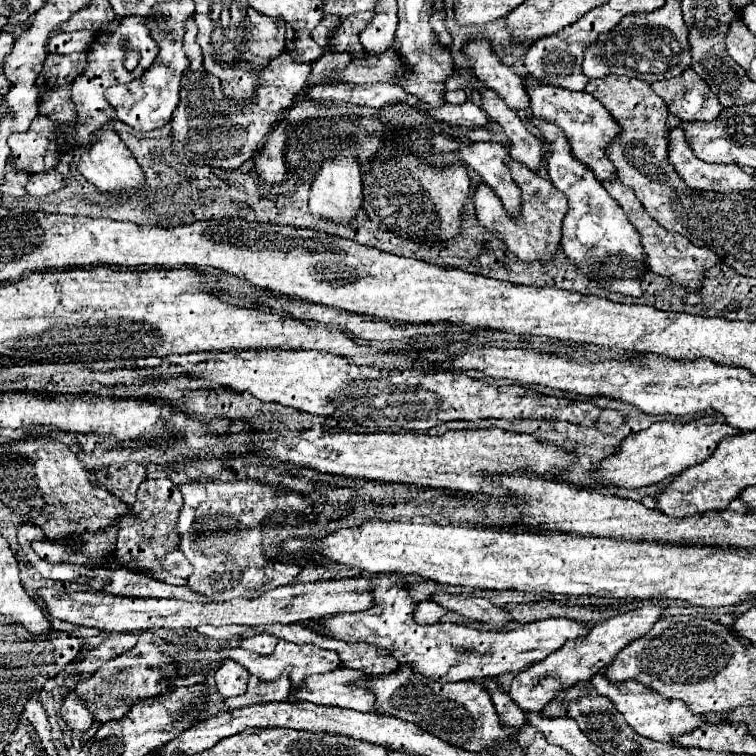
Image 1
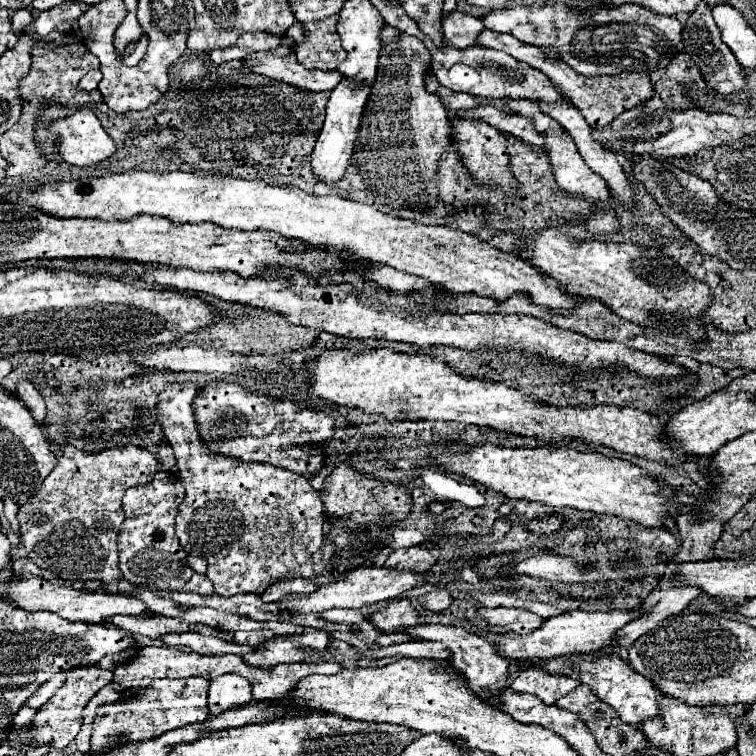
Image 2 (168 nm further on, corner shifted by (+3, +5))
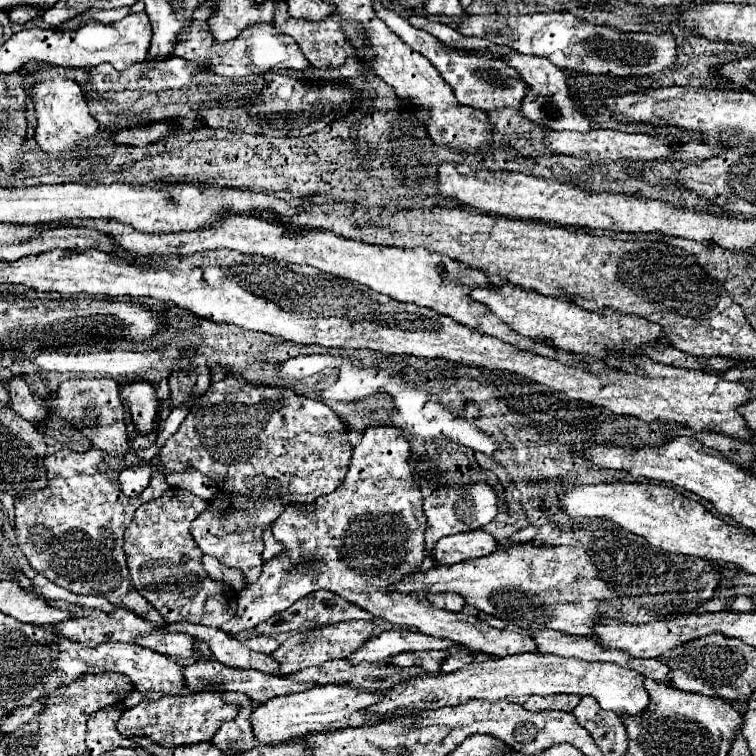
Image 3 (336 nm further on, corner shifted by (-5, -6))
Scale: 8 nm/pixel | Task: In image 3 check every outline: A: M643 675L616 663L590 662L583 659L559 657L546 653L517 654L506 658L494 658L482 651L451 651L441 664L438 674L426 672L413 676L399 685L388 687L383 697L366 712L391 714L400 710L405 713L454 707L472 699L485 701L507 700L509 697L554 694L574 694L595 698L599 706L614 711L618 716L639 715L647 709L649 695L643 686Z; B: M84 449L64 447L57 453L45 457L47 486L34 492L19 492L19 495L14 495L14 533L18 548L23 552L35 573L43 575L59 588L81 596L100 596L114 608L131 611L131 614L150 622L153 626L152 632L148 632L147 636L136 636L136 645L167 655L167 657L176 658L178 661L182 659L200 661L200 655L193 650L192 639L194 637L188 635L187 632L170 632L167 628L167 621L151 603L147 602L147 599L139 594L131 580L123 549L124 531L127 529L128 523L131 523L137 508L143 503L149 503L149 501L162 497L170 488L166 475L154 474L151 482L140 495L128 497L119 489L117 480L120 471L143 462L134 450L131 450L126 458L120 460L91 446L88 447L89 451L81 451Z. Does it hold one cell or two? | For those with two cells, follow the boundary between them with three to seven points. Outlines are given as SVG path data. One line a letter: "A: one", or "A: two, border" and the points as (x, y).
A: two, border (491, 657), (470, 662), (452, 672), (439, 672)
B: one

